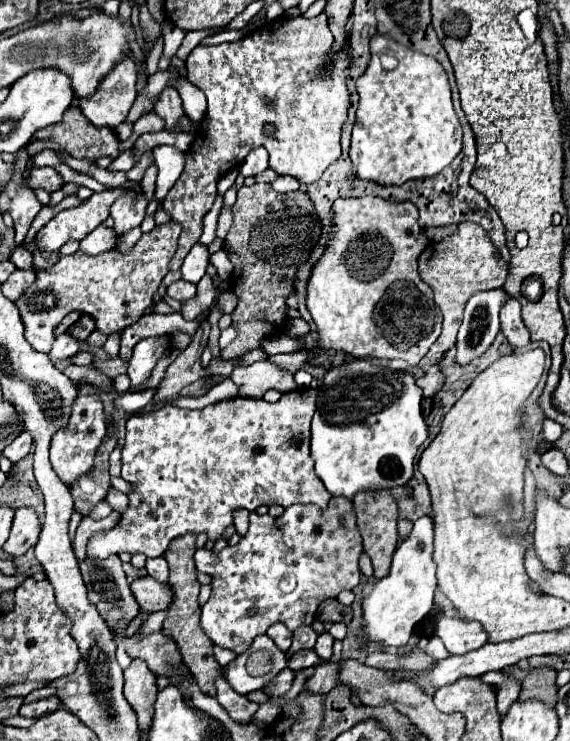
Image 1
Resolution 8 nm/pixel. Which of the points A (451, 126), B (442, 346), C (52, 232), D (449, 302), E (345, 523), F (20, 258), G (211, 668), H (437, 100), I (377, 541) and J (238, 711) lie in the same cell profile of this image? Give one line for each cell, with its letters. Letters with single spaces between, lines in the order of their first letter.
A H
B D
C
E
F
G
I
J

